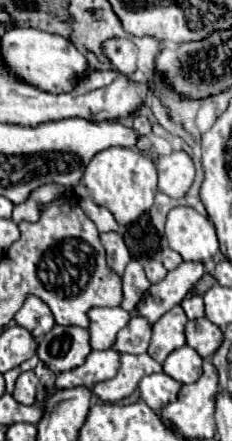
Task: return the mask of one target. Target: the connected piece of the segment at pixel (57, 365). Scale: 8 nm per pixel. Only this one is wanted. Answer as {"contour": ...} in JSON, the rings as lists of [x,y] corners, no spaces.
{"contour":[[[55,325],[39,341],[37,355],[53,371],[69,371],[79,367],[91,353],[89,331],[83,327],[61,327]]]}

